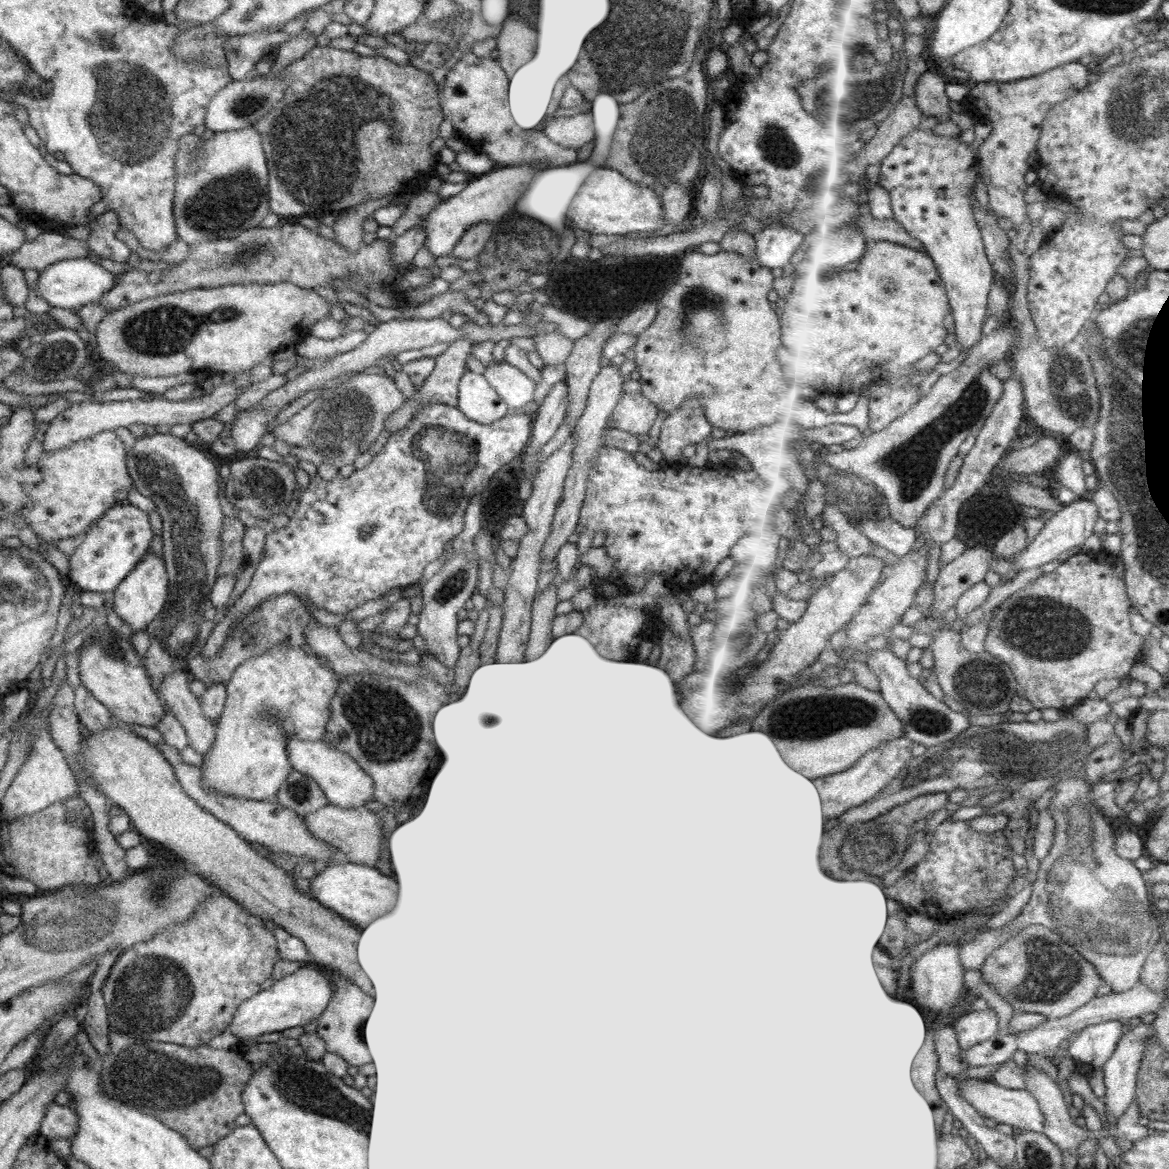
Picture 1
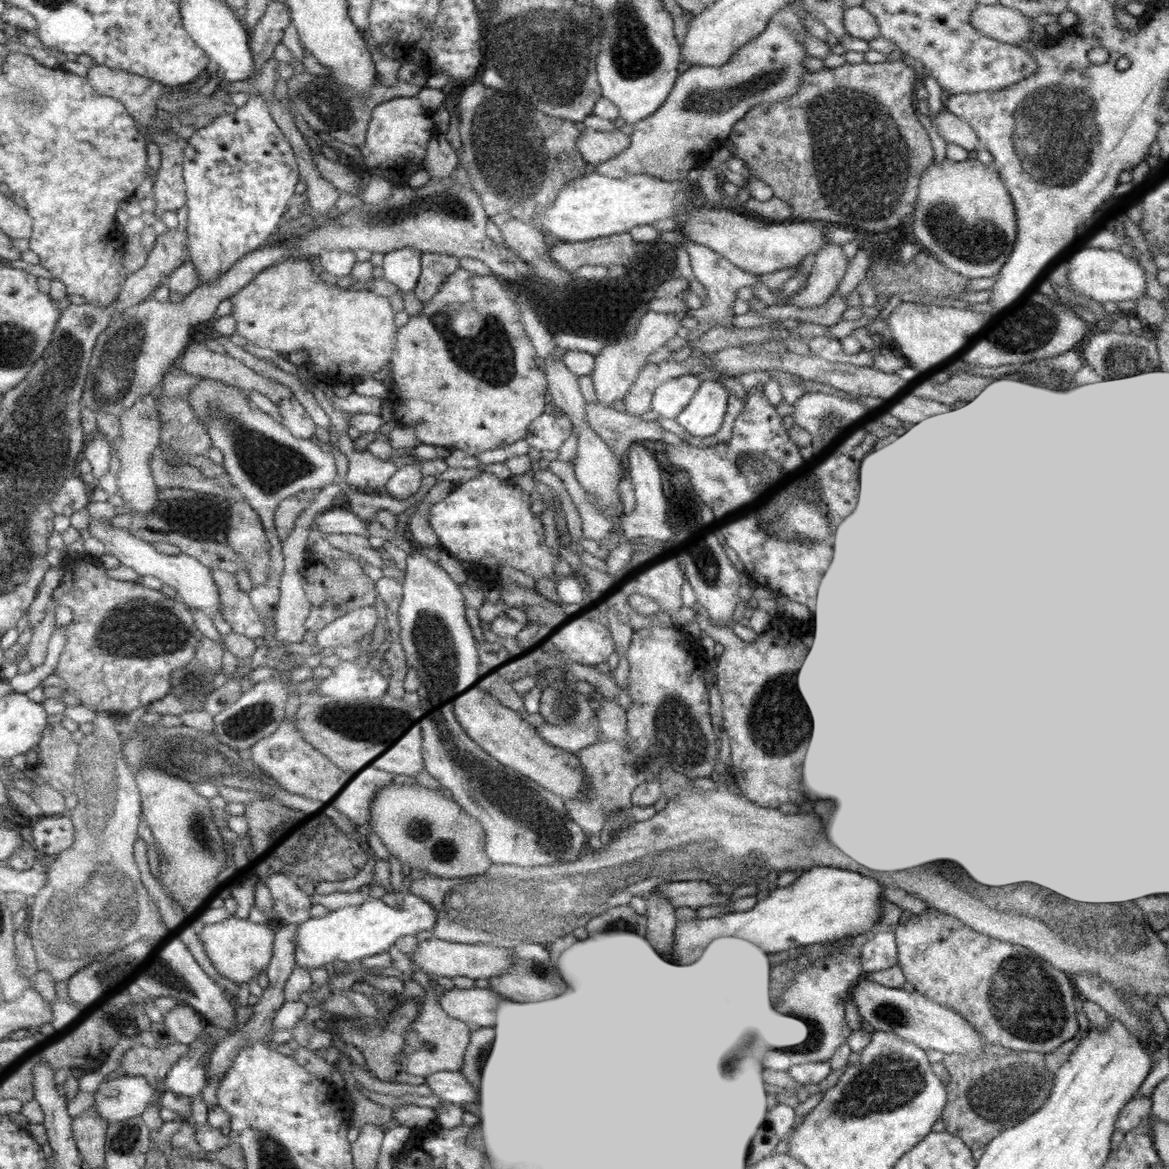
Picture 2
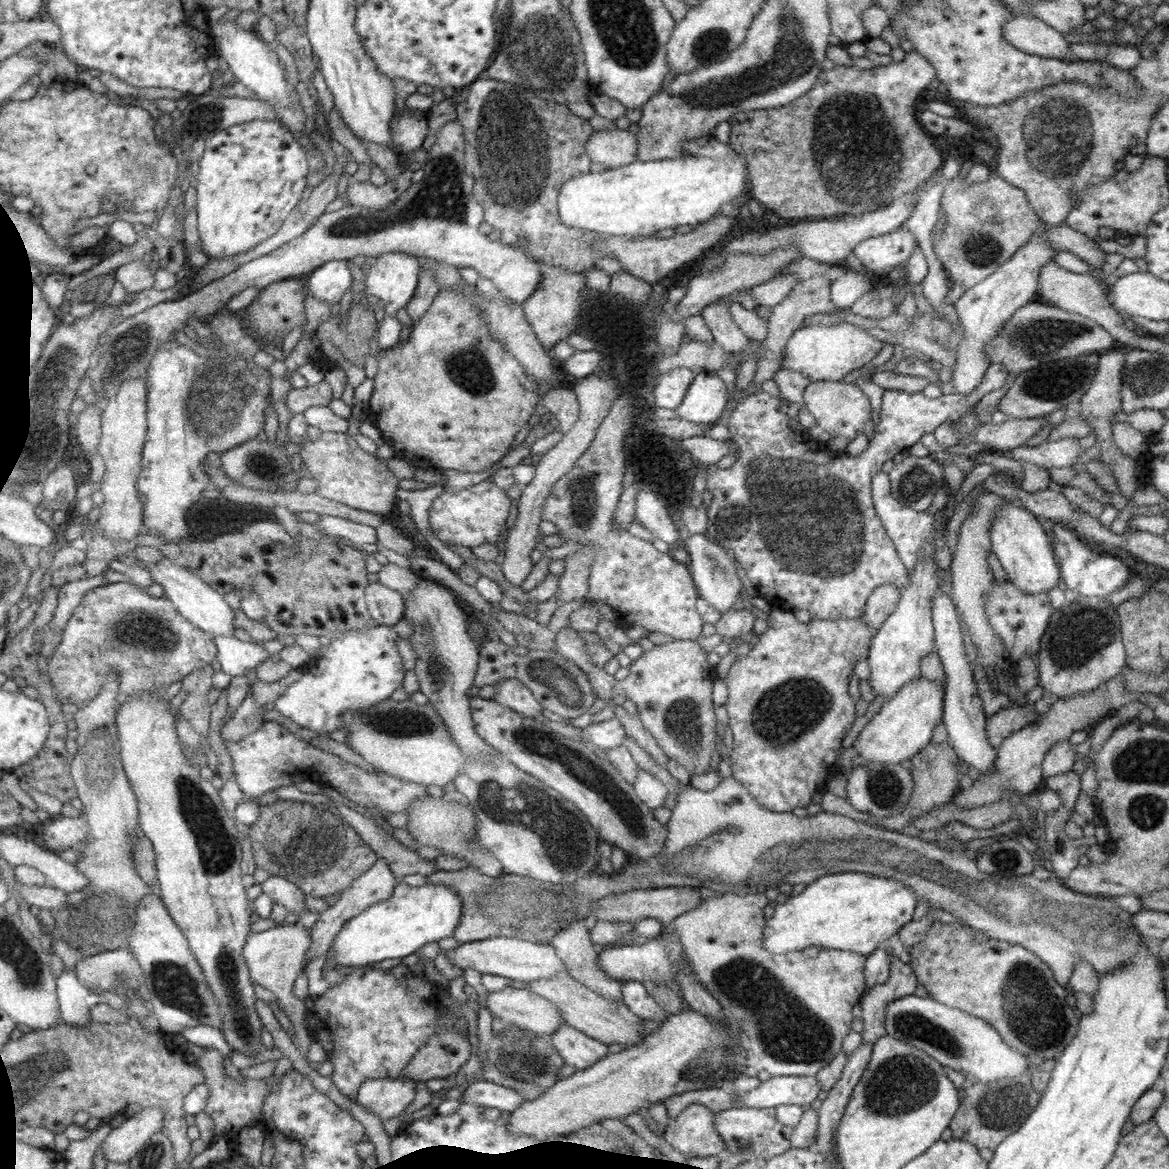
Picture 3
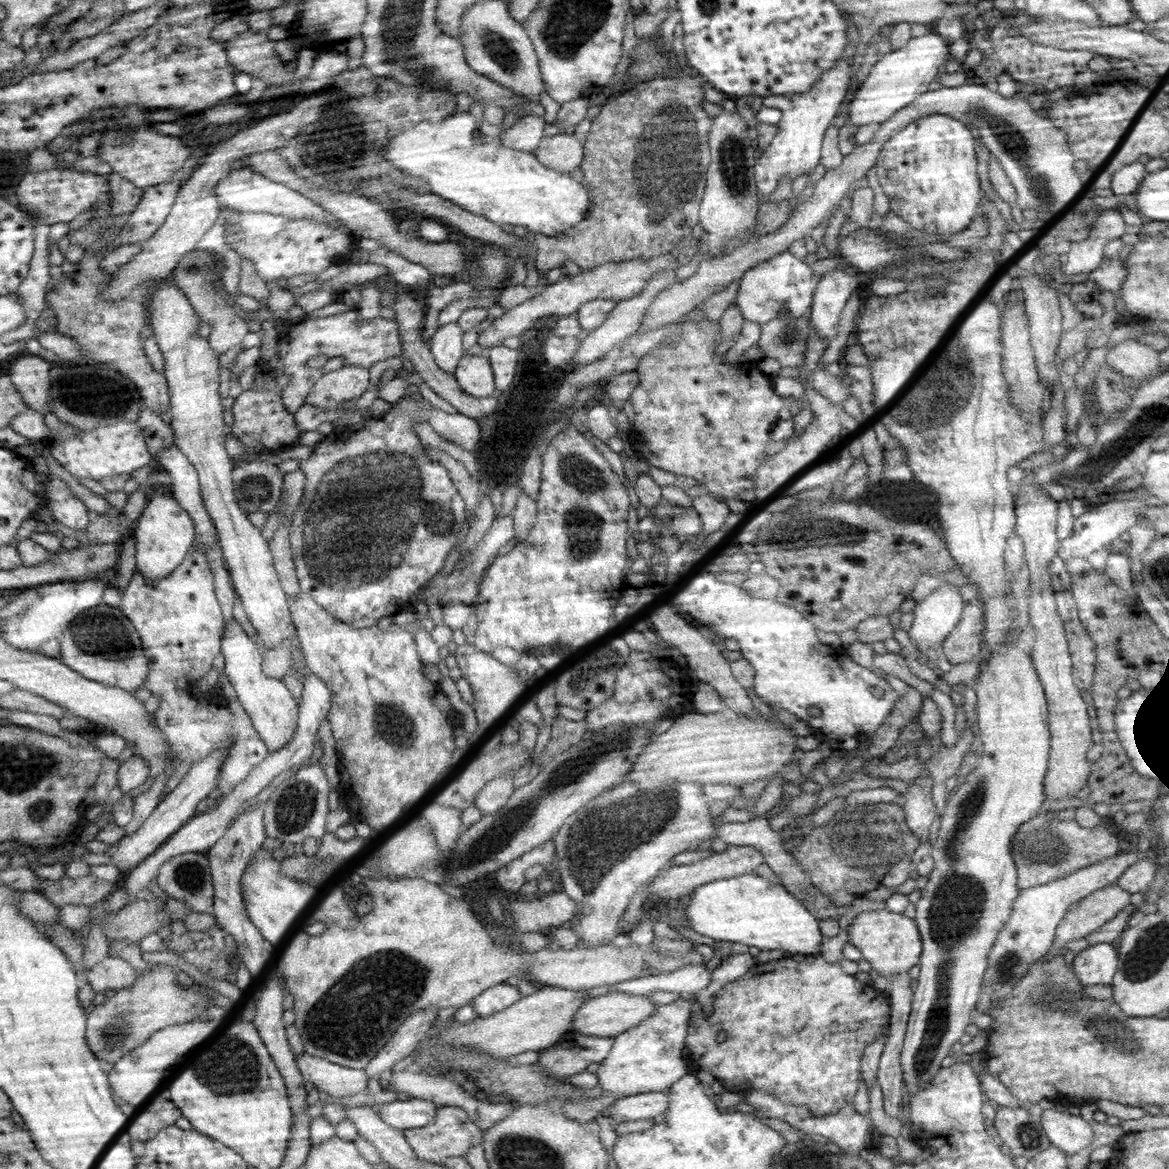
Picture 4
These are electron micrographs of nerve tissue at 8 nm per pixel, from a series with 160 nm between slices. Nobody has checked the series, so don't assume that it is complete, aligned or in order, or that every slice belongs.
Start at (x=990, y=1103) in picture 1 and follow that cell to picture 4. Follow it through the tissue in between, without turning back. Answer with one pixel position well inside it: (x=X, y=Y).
(x=1069, y=1133)

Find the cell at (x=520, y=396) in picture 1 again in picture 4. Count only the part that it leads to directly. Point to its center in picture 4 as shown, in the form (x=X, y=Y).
(x=504, y=360)

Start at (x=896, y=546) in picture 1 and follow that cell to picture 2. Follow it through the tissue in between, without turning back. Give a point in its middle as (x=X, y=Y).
(x=341, y=520)

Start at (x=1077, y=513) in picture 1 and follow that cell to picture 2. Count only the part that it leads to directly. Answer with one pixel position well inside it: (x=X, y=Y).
(x=194, y=581)

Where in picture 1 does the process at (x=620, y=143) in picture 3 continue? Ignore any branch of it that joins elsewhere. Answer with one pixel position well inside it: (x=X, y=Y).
(x=574, y=132)

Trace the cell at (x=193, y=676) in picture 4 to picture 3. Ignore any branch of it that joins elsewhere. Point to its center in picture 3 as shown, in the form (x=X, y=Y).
(x=1019, y=620)

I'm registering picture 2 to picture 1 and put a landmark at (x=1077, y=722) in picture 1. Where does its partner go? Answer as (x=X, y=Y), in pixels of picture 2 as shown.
(x=95, y=723)

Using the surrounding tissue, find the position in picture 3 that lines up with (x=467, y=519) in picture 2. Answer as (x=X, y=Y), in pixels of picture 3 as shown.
(x=448, y=522)

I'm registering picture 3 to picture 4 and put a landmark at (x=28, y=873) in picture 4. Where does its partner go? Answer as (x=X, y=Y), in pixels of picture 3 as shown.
(x=1158, y=871)

